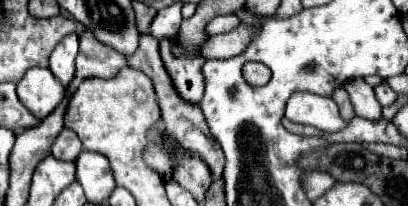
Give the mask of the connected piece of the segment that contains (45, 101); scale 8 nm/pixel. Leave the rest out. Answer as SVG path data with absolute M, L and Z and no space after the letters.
M31 67L17 83L19 101L39 119L45 119L65 97L65 87L45 67Z

